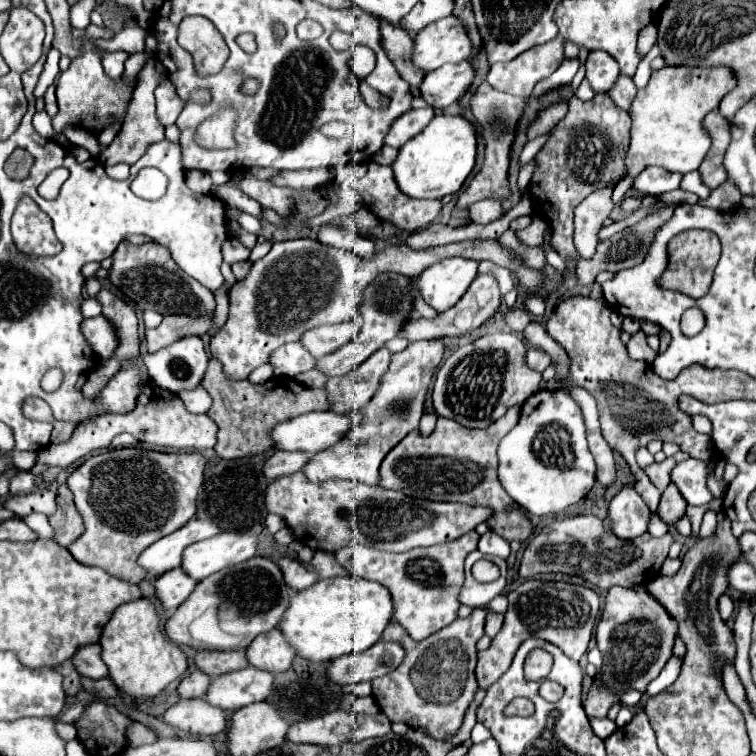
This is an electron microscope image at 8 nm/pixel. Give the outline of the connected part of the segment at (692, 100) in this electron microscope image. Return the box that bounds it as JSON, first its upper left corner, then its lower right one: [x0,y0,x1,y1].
[626,68,736,176]

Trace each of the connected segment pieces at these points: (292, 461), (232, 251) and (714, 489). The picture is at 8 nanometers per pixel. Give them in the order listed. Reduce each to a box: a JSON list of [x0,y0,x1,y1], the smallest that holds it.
[[264,452,308,480],[222,236,250,264],[708,470,726,498]]

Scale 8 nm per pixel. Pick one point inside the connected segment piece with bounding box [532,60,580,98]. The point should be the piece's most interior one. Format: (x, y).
(563, 76)

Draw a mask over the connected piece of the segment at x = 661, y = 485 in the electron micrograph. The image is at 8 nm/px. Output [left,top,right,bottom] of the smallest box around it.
[644,452,688,492]

